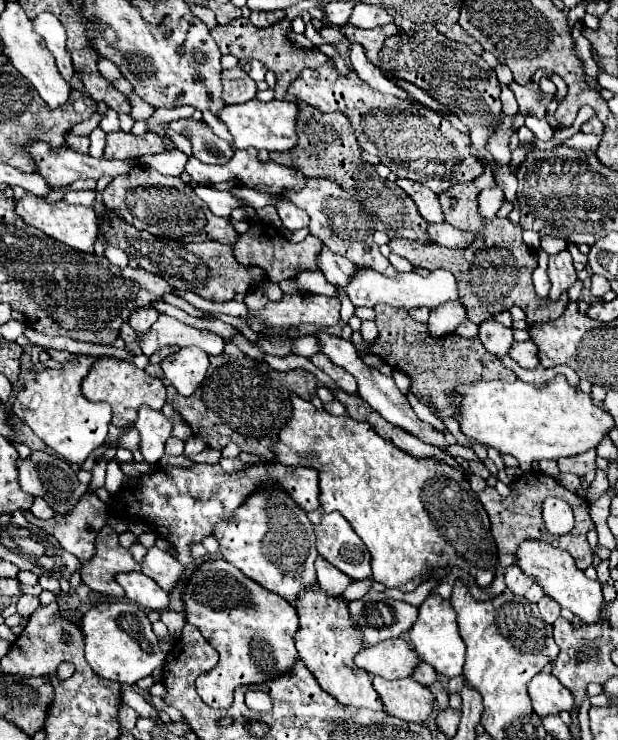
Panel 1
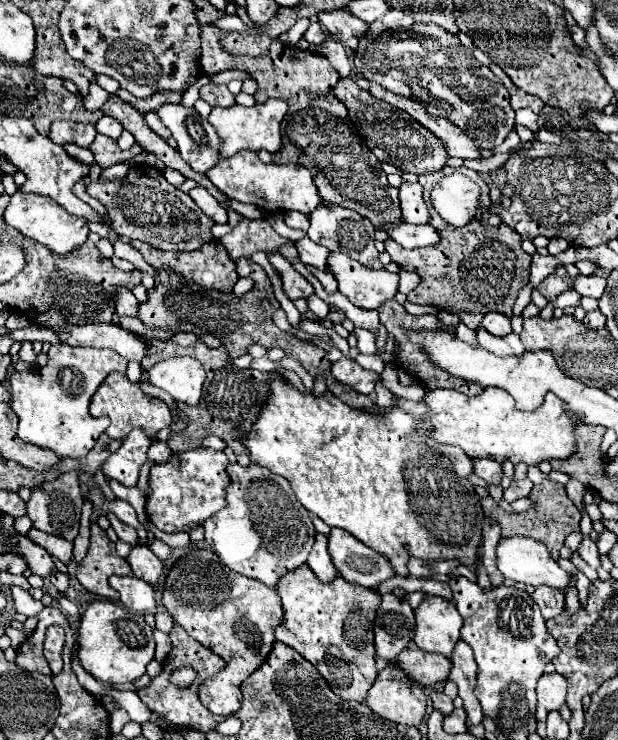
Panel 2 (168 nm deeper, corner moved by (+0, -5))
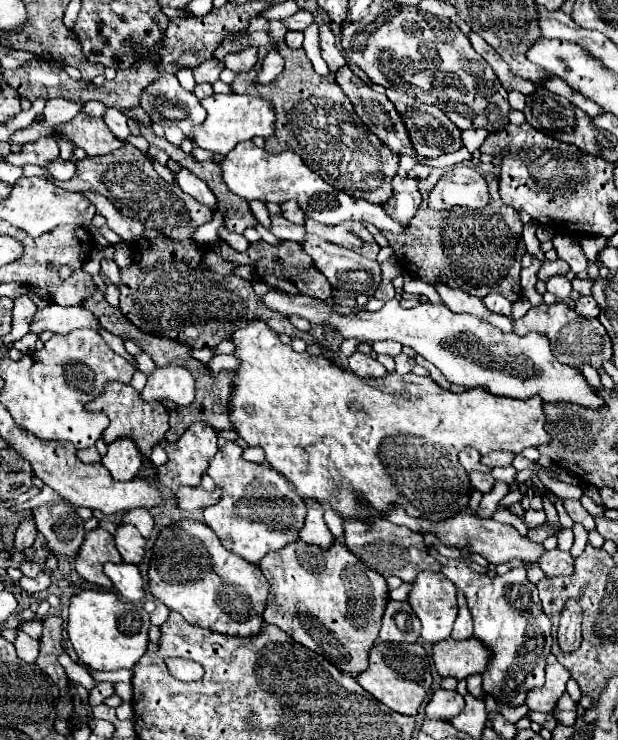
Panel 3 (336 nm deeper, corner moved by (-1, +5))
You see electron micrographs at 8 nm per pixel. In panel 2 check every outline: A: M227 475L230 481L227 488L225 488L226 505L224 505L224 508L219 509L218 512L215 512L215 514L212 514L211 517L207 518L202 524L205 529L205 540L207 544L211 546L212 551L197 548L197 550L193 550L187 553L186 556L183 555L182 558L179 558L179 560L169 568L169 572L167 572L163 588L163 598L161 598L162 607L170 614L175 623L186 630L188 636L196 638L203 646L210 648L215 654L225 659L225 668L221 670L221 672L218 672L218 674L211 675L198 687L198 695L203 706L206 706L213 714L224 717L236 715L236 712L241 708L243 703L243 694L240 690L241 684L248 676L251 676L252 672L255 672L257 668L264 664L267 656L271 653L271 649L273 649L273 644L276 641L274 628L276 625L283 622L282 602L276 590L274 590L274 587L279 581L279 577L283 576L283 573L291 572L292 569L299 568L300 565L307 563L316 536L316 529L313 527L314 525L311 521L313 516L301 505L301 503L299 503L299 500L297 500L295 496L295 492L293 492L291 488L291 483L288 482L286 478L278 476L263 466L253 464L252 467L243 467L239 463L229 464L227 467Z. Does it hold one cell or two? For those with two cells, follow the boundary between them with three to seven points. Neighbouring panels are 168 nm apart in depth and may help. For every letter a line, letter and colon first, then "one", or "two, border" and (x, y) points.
A: two, border (212, 550), (232, 570), (242, 573), (246, 577), (258, 579), (273, 588)

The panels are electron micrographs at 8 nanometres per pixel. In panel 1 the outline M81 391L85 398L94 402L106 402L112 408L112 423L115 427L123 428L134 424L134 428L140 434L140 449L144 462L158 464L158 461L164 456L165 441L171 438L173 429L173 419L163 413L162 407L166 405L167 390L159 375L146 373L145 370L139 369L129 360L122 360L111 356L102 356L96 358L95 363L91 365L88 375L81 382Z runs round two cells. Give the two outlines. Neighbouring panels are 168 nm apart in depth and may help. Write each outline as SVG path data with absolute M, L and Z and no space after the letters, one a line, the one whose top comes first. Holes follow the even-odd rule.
M111 356L96 358L91 365L88 375L81 382L81 391L85 398L94 402L106 402L112 408L112 423L115 427L123 428L137 419L139 408L149 405L155 411L162 411L166 405L167 390L159 375L146 373L129 360Z
M149 405L139 408L134 428L140 434L140 449L144 462L158 464L164 456L165 441L171 438L173 419L162 411L155 411Z

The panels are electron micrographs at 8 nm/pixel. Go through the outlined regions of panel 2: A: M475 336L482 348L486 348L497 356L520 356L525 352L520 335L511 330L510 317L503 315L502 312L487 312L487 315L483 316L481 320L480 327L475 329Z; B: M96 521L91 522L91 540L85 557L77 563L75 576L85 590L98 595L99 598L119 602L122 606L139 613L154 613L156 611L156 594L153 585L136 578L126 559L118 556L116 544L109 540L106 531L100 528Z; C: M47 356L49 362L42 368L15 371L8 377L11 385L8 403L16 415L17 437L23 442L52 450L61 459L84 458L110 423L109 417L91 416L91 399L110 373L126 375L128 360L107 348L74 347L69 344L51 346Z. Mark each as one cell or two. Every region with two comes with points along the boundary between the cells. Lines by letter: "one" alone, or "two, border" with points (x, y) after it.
A: two, border (480, 327), (482, 326), (498, 336), (511, 332)
B: two, border (131, 575), (113, 574), (108, 579), (108, 583), (119, 596), (118, 601)
C: one

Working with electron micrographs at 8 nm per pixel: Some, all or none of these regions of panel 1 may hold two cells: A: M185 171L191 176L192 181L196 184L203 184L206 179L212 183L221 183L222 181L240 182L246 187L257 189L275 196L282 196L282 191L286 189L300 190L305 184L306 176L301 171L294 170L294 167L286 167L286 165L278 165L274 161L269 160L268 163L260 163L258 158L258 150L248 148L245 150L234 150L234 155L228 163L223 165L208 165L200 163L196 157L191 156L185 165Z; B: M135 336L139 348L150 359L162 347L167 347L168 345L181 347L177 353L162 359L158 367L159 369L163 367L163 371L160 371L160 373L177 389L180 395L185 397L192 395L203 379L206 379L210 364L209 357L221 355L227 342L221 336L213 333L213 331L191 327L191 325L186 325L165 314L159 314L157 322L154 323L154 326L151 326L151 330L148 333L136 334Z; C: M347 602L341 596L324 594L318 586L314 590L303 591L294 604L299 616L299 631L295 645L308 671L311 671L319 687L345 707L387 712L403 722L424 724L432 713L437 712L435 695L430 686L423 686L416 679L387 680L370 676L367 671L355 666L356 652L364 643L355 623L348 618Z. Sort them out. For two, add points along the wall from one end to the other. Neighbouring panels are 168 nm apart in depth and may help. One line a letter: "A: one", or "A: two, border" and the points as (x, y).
A: one
B: two, border (181, 348), (188, 345), (199, 346), (210, 355)
C: two, border (372, 676), (372, 685), (382, 702), (384, 711)

